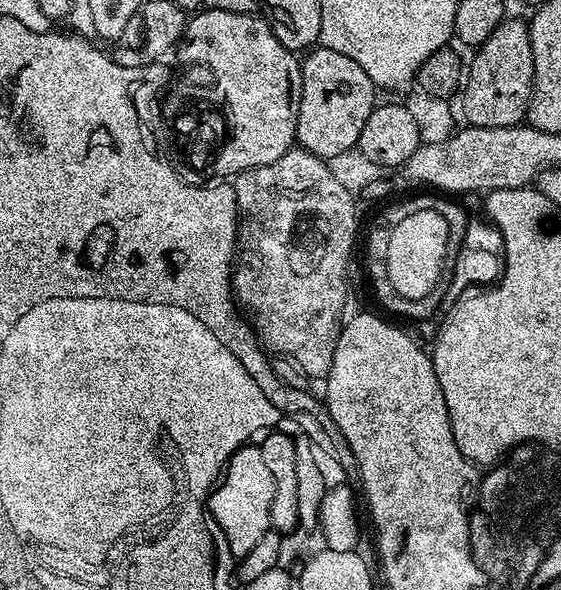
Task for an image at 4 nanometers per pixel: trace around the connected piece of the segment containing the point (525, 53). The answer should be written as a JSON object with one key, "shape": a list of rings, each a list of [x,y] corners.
{"shape":[[[505,18],[494,29],[485,43],[475,48],[472,67],[467,68],[466,82],[462,87],[464,95],[464,115],[473,127],[514,127],[525,122],[528,105],[532,98],[532,78],[534,77],[534,53],[530,49],[528,23],[525,20]]]}

